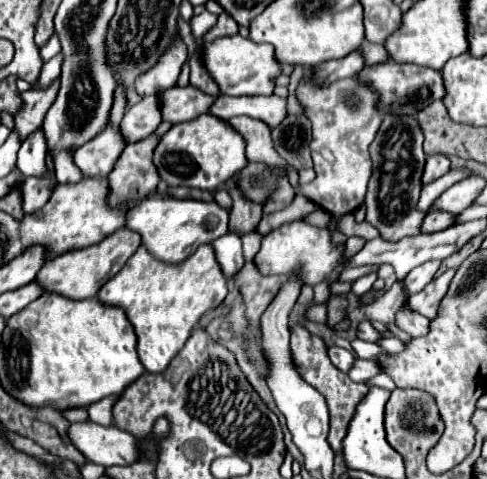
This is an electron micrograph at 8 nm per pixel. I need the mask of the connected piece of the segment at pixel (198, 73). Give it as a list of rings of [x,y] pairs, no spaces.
[[[198,51],[190,59],[190,85],[200,89],[200,91],[204,91],[204,93],[208,93],[208,95],[212,95],[212,97],[220,95],[218,85],[212,81],[212,77],[208,77],[208,73],[204,73],[204,67],[200,65]]]

